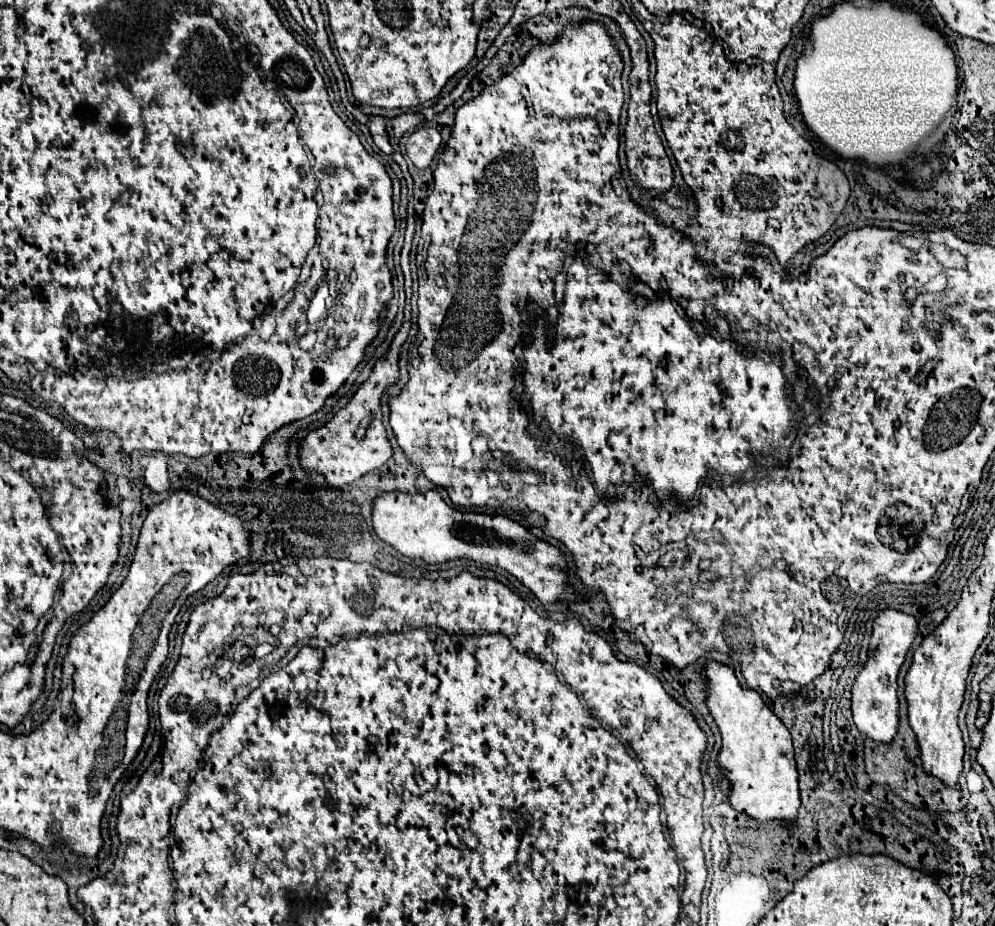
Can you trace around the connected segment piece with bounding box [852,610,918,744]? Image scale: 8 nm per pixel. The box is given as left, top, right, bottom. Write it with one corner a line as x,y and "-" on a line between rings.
884,610
874,620
872,636
870,636
870,650
868,660
852,686
852,714
858,730
876,740
876,742
892,742
894,734
898,732
898,696
896,696
896,676
906,658
906,652
912,646
912,640
918,634
918,622
914,616
898,612
898,610

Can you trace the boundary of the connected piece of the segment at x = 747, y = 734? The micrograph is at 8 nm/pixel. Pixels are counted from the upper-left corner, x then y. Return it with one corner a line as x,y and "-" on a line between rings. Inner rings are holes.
708,660
702,676
708,682
708,712
722,736
718,762
722,768
726,768
724,772
732,784
730,804
758,822
770,822
774,818
784,822
796,820
802,802
790,732
756,690
748,690
738,684
734,668

